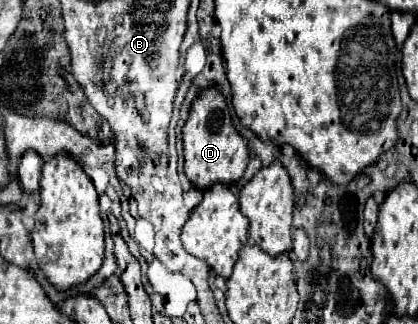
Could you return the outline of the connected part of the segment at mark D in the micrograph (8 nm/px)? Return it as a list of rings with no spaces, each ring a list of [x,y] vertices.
[[[215,87],[201,91],[201,95],[193,101],[189,109],[189,119],[185,121],[183,127],[183,147],[185,147],[185,175],[195,187],[205,189],[211,183],[219,181],[235,183],[243,177],[249,161],[247,141],[233,127],[227,101]]]

